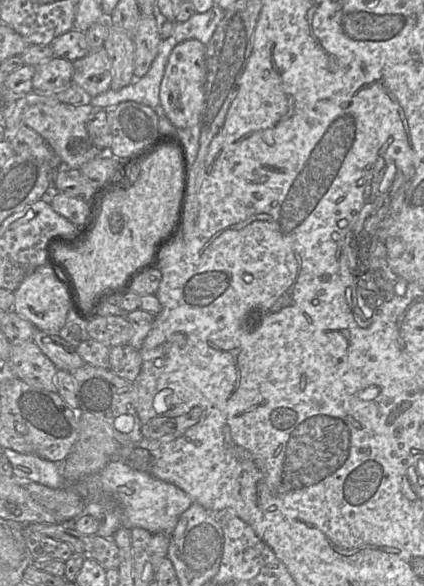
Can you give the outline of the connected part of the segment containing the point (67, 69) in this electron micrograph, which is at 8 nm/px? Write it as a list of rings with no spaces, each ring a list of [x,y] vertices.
[[[52,57],[35,66],[32,88],[36,92],[52,92],[72,83],[73,62]]]

